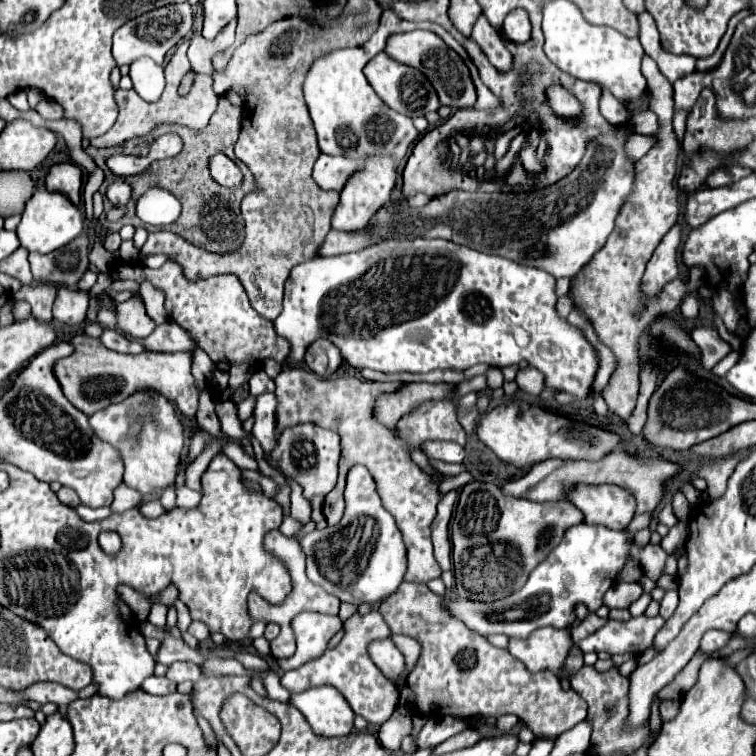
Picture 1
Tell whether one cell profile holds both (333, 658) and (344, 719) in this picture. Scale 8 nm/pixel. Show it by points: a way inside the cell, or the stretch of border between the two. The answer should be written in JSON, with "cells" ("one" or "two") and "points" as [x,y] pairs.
{"cells":"two","points":[[291,694],[298,694],[314,687],[330,686],[343,695],[343,698],[346,699],[355,714]]}

